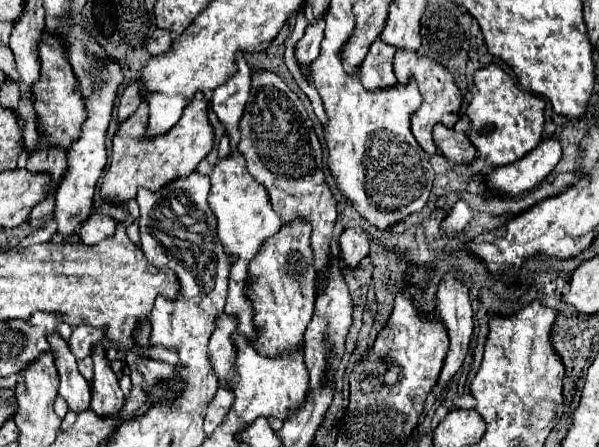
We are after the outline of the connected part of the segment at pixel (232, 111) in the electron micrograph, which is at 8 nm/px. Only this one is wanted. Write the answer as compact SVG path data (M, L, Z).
M242 52L236 54L236 68L238 68L236 74L228 78L222 86L218 86L212 96L212 110L226 126L232 150L236 150L238 122L242 118L246 100L250 96L250 66L246 64Z

